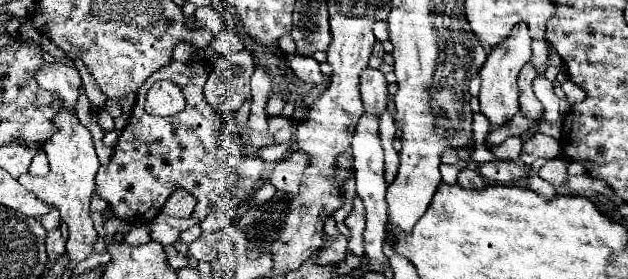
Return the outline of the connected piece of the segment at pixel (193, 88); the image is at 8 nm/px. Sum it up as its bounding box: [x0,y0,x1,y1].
[94,59,272,227]

